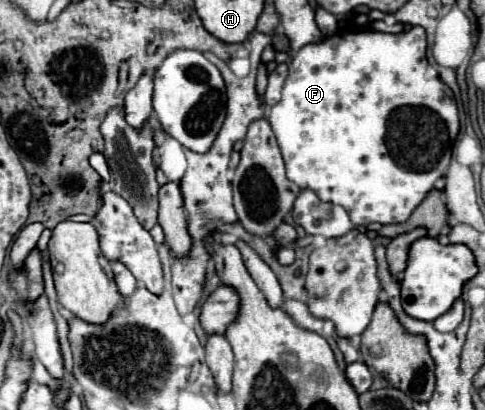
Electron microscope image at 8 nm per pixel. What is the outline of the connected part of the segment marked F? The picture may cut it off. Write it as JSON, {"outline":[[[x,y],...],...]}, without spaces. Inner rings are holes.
{"outline":[[[412,27],[410,31],[396,33],[396,35],[378,33],[378,31],[340,31],[322,39],[320,43],[310,43],[302,47],[288,65],[288,77],[282,87],[282,99],[272,107],[268,117],[284,157],[286,177],[294,181],[300,189],[312,189],[322,201],[342,205],[348,211],[350,221],[354,225],[404,223],[418,207],[418,203],[434,189],[434,183],[446,173],[450,163],[452,145],[456,141],[460,123],[458,123],[458,109],[456,109],[456,101],[452,99],[452,91],[448,93],[446,91],[448,87],[438,77],[432,77],[430,73],[430,65],[426,61],[426,33],[422,27]]]}

